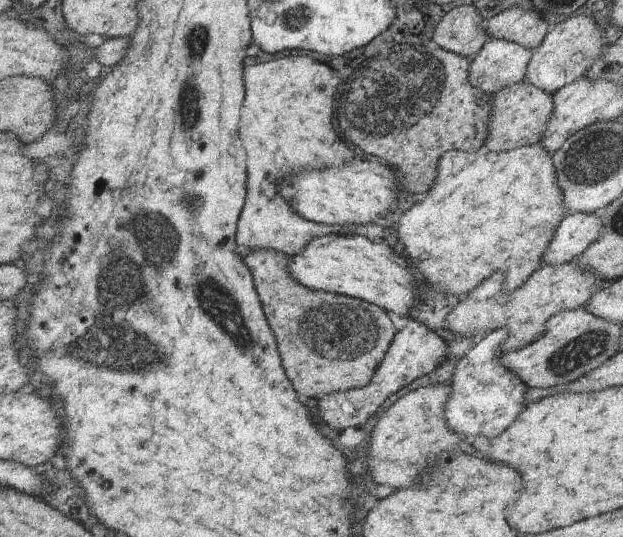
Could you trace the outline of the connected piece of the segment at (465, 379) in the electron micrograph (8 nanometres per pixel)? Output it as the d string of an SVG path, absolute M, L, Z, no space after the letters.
M498 328L478 342L457 363L453 376L447 384L451 385L451 396L445 404L447 426L472 440L476 435L485 435L493 440L499 436L526 409L526 394L530 387L512 370L507 370L499 359L499 350L507 340L509 331Z

